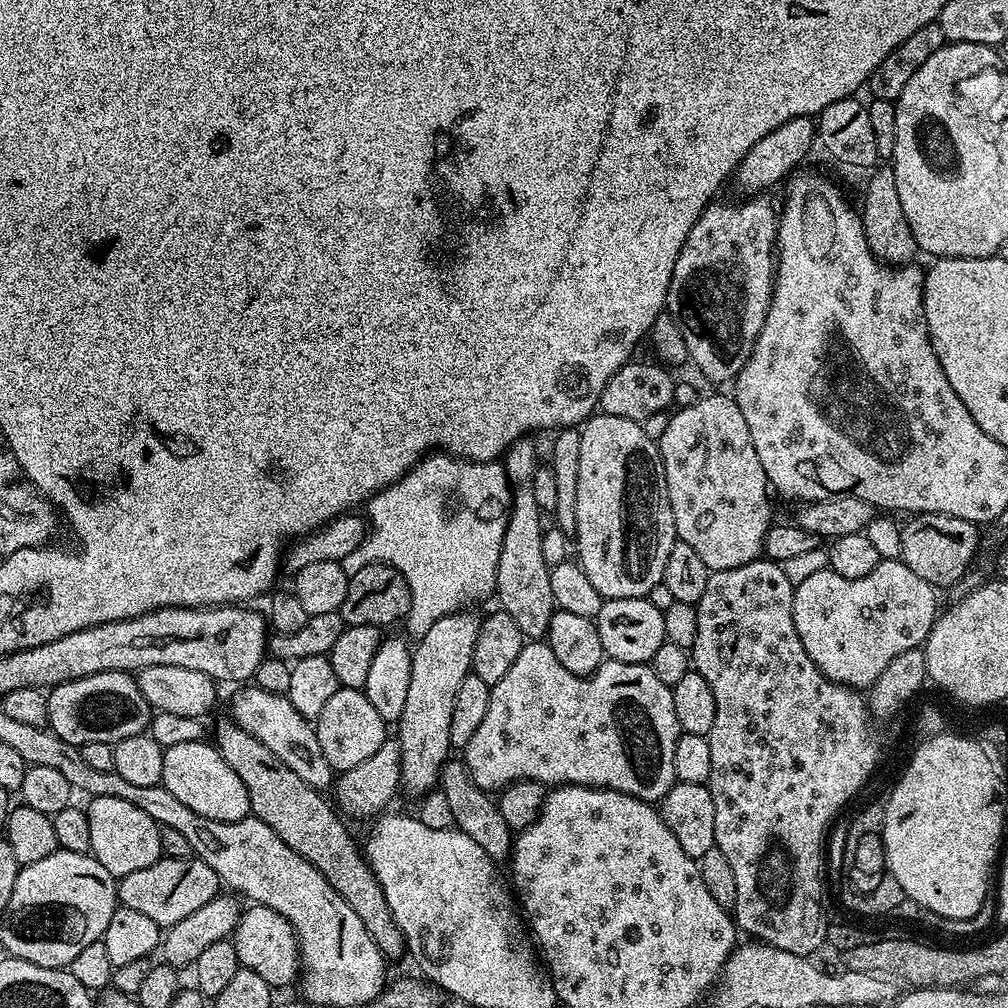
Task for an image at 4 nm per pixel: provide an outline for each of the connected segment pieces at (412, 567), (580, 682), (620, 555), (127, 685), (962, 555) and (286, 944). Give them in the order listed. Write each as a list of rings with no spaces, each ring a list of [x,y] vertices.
[[[447,454],[425,455],[398,482],[388,484],[382,491],[377,492],[371,500],[367,501],[368,514],[366,513],[366,520],[370,525],[367,529],[367,536],[361,542],[361,545],[344,559],[342,562],[344,569],[351,574],[362,570],[362,566],[367,564],[389,564],[397,568],[402,574],[402,578],[406,578],[406,582],[410,586],[410,610],[406,617],[409,632],[407,635],[412,638],[422,637],[426,634],[426,630],[430,630],[430,626],[434,626],[434,622],[438,622],[438,618],[446,618],[450,614],[467,609],[472,606],[468,604],[482,599],[483,596],[491,597],[495,593],[498,554],[502,550],[502,538],[506,534],[508,511],[512,508],[512,490],[513,487],[508,483],[508,475],[503,463],[486,460],[462,460],[459,456],[449,456]]]
[[[528,642],[525,643],[522,654],[518,654],[514,666],[506,670],[506,678],[491,685],[491,689],[490,706],[486,706],[486,718],[482,718],[482,726],[474,730],[474,738],[470,738],[470,742],[462,749],[464,764],[483,792],[496,794],[509,784],[513,784],[515,780],[533,780],[545,786],[581,784],[587,788],[609,788],[637,796],[640,800],[659,802],[672,789],[672,785],[677,783],[674,774],[674,746],[682,733],[678,726],[678,718],[674,718],[674,698],[669,685],[662,683],[658,679],[658,674],[654,674],[648,664],[627,664],[605,659],[591,676],[575,676],[570,674],[570,670],[566,670],[566,666],[562,666],[562,662],[558,662],[558,658],[554,658],[554,650],[550,650],[547,642]]]
[[[603,414],[589,416],[580,428],[582,446],[578,450],[574,552],[582,570],[586,570],[586,578],[590,578],[590,583],[605,600],[647,597],[649,590],[663,581],[666,558],[670,558],[670,550],[677,542],[660,449],[657,441],[653,437],[651,440],[644,428],[647,427],[639,420]]]
[[[99,672],[57,684],[48,692],[48,723],[62,742],[116,744],[122,738],[139,736],[152,723],[154,710],[146,702],[136,676],[130,672]]]
[[[921,512],[903,521],[899,559],[904,561],[918,578],[926,578],[934,586],[956,584],[968,572],[976,551],[980,548],[981,529],[962,518],[946,514]]]
[[[255,902],[249,903],[241,911],[240,920],[230,939],[240,959],[240,966],[254,970],[254,974],[259,974],[262,982],[271,984],[273,989],[280,990],[292,979],[292,983],[297,979],[300,972],[300,943],[296,941],[290,922],[282,918],[278,910],[270,910],[270,906]]]

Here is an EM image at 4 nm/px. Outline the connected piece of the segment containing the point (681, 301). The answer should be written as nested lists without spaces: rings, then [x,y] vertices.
[[[761,194],[744,198],[741,204],[709,204],[698,222],[694,222],[674,262],[666,312],[674,318],[674,322],[678,322],[678,330],[682,330],[691,367],[696,367],[712,384],[735,381],[742,366],[746,366],[758,334],[766,322],[766,314],[772,301],[772,286],[776,282],[780,231],[777,205],[775,208],[768,198]]]

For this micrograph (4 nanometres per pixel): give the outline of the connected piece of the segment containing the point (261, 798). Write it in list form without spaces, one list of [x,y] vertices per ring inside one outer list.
[[[225,718],[216,728],[214,737],[216,749],[226,758],[226,766],[242,778],[242,786],[246,786],[246,794],[250,794],[251,815],[266,822],[290,850],[305,856],[311,864],[342,894],[342,898],[362,918],[362,926],[366,926],[366,934],[374,938],[378,950],[389,961],[405,955],[404,935],[394,922],[394,914],[390,914],[390,906],[386,906],[386,894],[382,894],[382,886],[377,882],[368,859],[364,856],[361,845],[356,844],[354,837],[348,833],[346,825],[340,821],[341,813],[328,805],[321,791],[312,788],[286,762],[278,758],[267,746],[262,746],[258,738],[246,734],[237,726],[235,720]]]

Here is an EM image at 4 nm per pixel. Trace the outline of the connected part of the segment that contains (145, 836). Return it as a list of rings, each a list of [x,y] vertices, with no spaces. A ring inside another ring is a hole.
[[[91,797],[87,801],[86,811],[90,822],[90,855],[114,877],[134,874],[134,870],[146,870],[154,861],[161,859],[160,829],[161,825],[150,818],[138,806],[126,802],[122,798]]]

